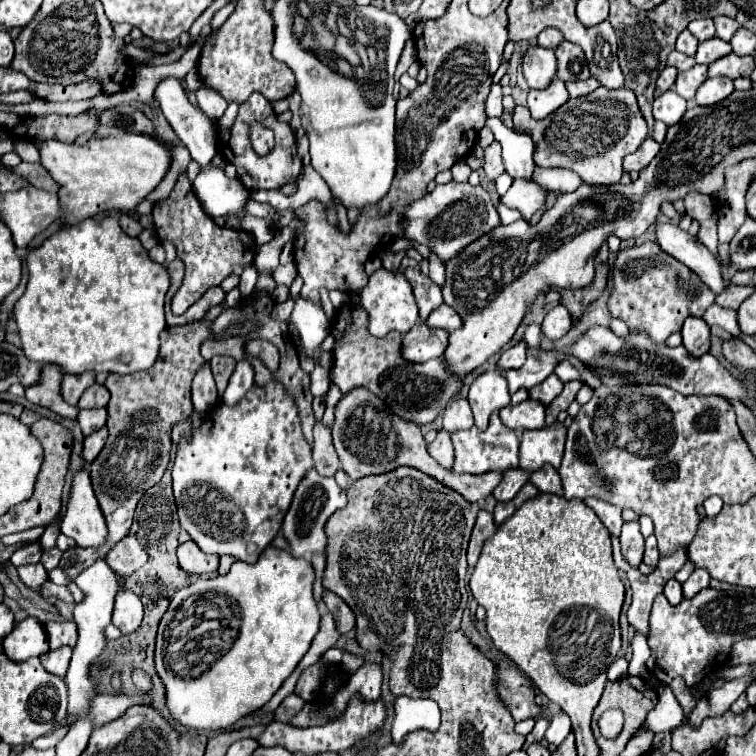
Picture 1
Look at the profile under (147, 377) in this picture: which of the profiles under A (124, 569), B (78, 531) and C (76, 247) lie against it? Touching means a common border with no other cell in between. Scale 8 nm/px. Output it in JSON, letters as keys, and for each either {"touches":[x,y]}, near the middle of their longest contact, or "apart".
{"A":{"touches":[116,544]},"B":{"touches":[102,514]},"C":{"touches":[147,368]}}

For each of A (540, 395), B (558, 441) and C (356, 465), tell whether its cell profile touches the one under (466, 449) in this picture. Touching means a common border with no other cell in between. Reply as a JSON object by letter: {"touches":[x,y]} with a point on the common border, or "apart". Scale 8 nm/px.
{"A":"apart","B":{"touches":[518,450]},"C":{"touches":[475,474]}}

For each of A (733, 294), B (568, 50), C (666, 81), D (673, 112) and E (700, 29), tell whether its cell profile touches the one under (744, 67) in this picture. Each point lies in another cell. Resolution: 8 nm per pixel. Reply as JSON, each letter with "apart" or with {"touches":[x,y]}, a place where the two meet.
{"A":"apart","B":"apart","C":"apart","D":"apart","E":"apart"}

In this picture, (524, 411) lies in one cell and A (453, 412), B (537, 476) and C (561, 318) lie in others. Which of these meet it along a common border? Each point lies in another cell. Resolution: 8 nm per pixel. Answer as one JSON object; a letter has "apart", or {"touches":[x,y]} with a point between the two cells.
{"A":"apart","B":"apart","C":"apart"}

